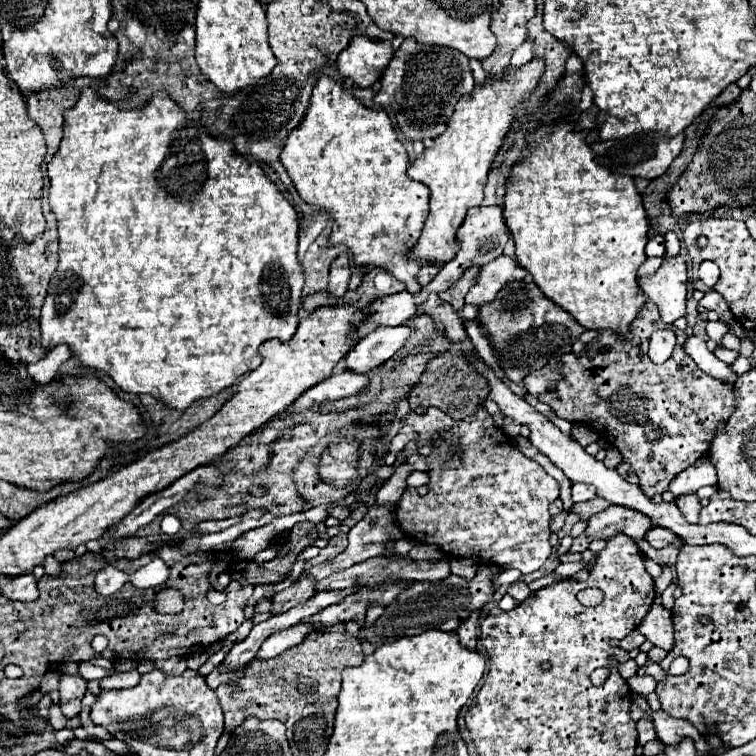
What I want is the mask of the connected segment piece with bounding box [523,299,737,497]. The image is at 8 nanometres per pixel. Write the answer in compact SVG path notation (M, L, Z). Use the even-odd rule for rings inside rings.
M647 299L645 309L641 309L637 321L629 325L625 337L619 337L617 333L607 329L597 339L593 339L579 355L567 353L561 357L553 357L545 367L529 373L523 381L527 393L545 401L559 417L567 419L569 423L585 423L593 427L599 435L603 435L611 445L615 445L621 451L625 463L629 463L637 473L639 487L647 497L667 491L671 479L677 473L709 453L719 423L727 423L737 405L733 383L719 381L703 373L695 365L695 361L687 353L683 353L681 345L675 347L673 355L665 363L651 363L651 359L647 357L649 337L655 329L665 327L669 325L661 321L657 305Z

